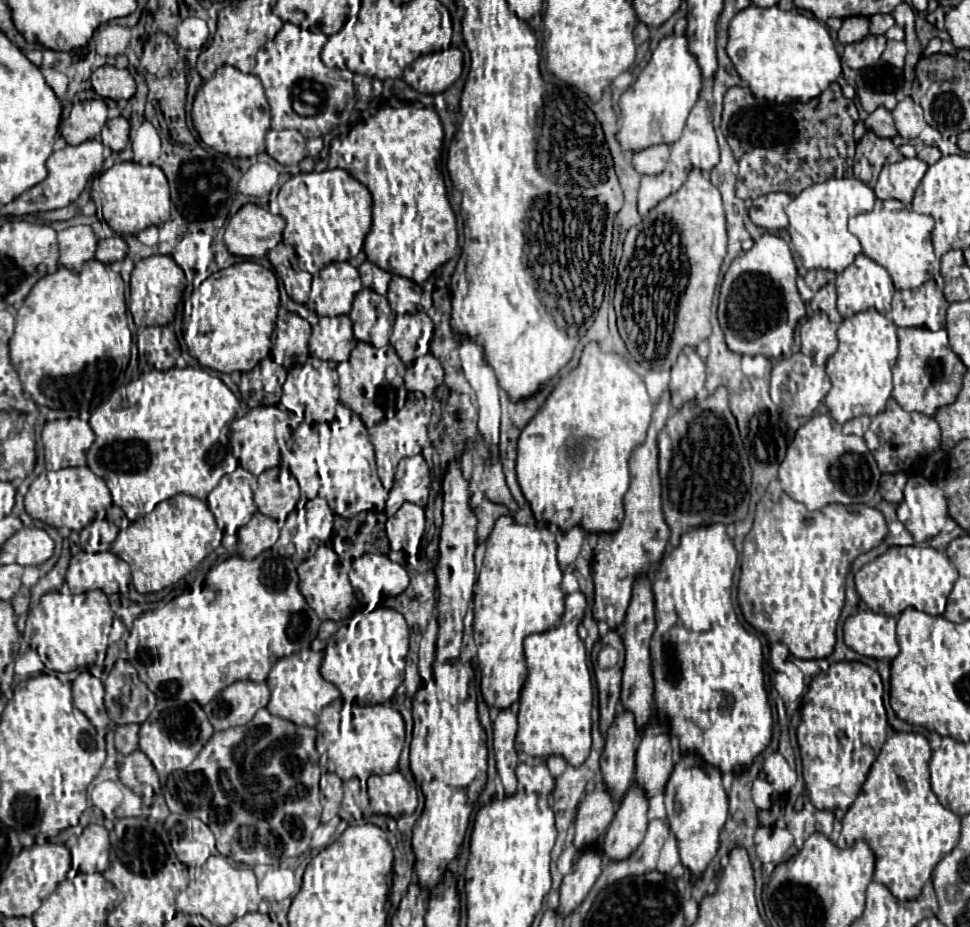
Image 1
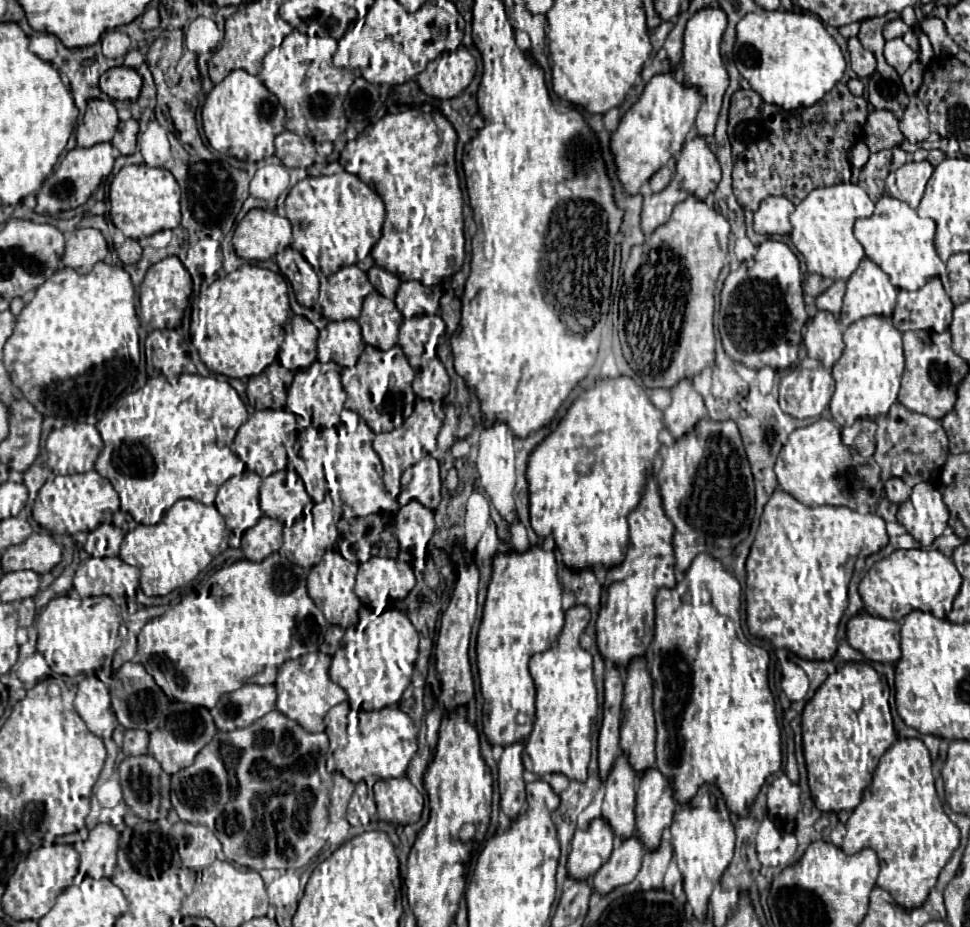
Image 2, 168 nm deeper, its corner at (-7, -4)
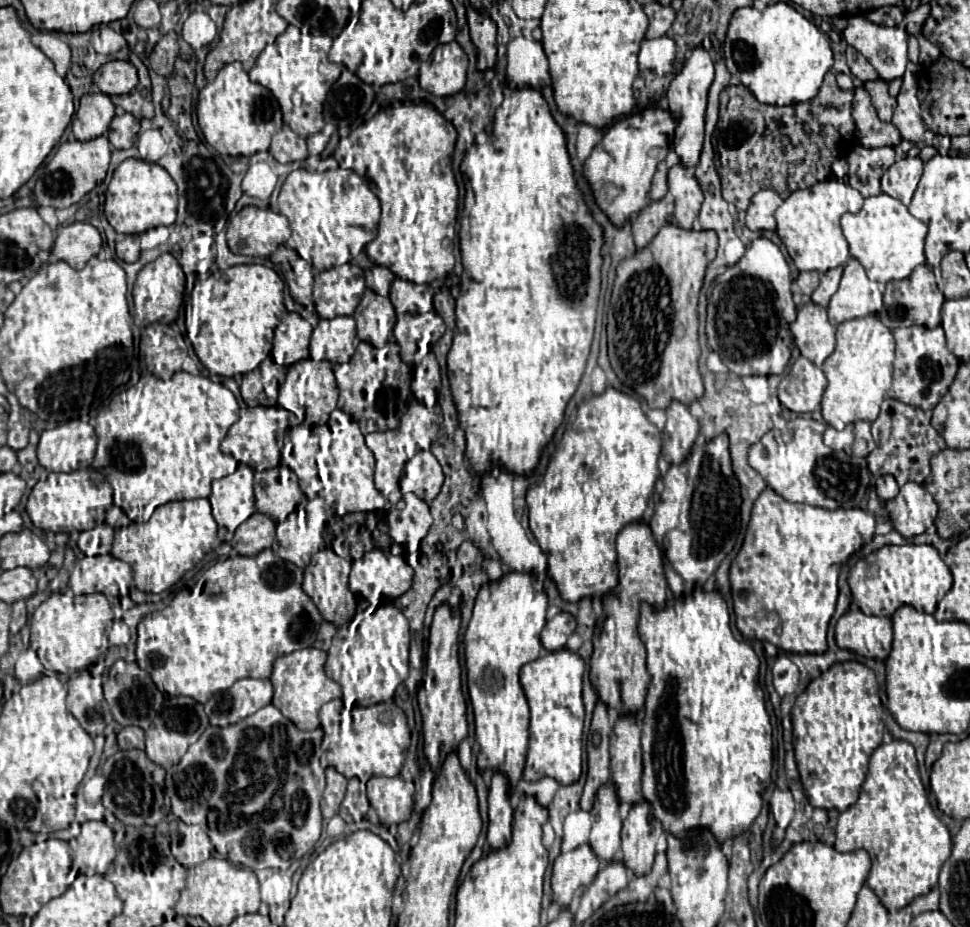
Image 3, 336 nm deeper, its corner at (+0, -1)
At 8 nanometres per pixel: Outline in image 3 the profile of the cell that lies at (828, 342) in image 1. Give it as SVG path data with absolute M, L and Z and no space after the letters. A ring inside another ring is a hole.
M806 303L800 307L798 319L790 325L790 331L802 357L816 365L822 365L836 347L836 327L828 321L826 307Z

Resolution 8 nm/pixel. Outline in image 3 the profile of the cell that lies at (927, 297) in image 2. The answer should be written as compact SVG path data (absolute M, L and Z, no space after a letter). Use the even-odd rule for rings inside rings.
M920 265L914 269L914 273L910 277L906 277L902 281L890 281L886 285L884 309L880 311L880 319L890 329L910 327L910 325L926 325L932 329L932 327L940 325L942 305L944 305L944 295L936 287L934 273L930 271L928 265Z

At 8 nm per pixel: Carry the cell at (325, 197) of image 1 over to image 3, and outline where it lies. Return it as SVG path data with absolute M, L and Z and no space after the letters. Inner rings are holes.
M306 169L292 171L282 185L278 207L280 213L288 217L292 229L286 245L304 261L312 263L316 271L352 261L376 237L380 221L378 197L360 175L344 169L326 173L310 173Z

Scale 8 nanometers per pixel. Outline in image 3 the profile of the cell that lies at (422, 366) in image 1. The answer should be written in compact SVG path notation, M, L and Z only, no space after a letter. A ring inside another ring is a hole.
M431 351L413 370L411 390L414 397L427 408L437 404L437 395L441 386L440 366Z

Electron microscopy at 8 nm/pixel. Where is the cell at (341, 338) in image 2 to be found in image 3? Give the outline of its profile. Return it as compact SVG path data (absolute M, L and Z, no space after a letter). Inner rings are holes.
M352 317L320 319L312 333L310 357L314 361L328 359L330 363L348 363L358 345L356 323Z

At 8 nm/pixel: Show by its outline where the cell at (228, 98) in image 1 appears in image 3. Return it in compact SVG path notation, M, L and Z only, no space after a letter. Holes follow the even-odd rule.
M240 63L222 67L197 99L196 115L204 139L222 155L250 157L268 151L270 139L282 127L282 113L276 97L262 85L252 83Z

